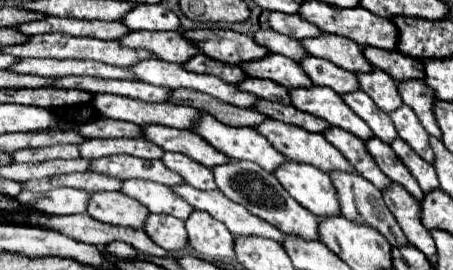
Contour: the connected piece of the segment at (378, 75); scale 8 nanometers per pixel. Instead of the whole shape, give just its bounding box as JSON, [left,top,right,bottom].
[358,69,402,113]

